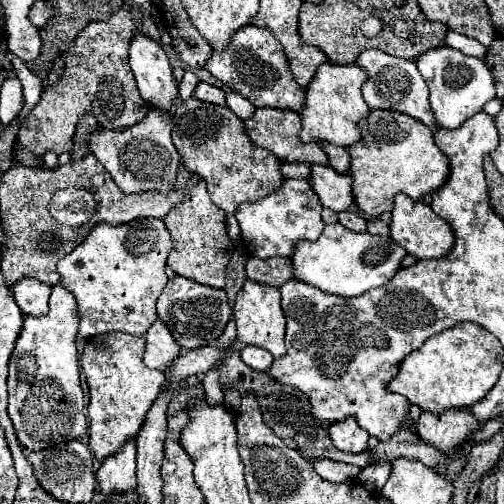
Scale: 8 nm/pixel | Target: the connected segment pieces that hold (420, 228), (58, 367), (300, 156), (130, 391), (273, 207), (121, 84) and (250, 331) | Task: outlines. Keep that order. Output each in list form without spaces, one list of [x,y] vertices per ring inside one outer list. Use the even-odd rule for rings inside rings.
[[[397,193],[391,215],[391,239],[409,255],[417,259],[439,259],[445,257],[447,251],[453,247],[453,229],[445,221],[441,221],[441,217],[437,217],[423,201],[415,201],[403,193]]]
[[[61,285],[53,287],[47,315],[25,317],[23,321],[23,327],[15,343],[15,351],[9,359],[7,385],[9,385],[9,417],[13,421],[19,443],[27,449],[41,451],[45,447],[67,443],[71,439],[81,439],[87,433],[87,419],[83,415],[83,391],[79,385],[79,357],[75,345],[77,329],[79,329],[79,315],[75,297]]]
[[[263,107],[263,109],[255,109],[253,117],[243,121],[249,139],[257,145],[263,147],[267,151],[271,151],[275,157],[279,157],[281,161],[289,161],[289,163],[319,163],[319,165],[329,165],[327,155],[323,153],[321,145],[317,143],[301,143],[299,141],[299,129],[301,129],[301,117],[299,113],[291,111],[291,109],[275,109],[275,107]]]
[[[105,333],[87,339],[81,367],[89,385],[89,445],[95,451],[95,457],[103,461],[139,433],[147,409],[161,391],[163,373],[143,365],[143,337],[127,333]]]
[[[285,179],[285,185],[281,185],[279,191],[273,191],[265,199],[239,205],[239,211],[235,211],[235,217],[241,227],[243,243],[251,255],[287,257],[295,249],[297,241],[301,239],[315,241],[321,235],[325,227],[321,219],[321,209],[323,205],[315,197],[315,191],[311,189],[307,179]]]
[[[123,5],[113,13],[113,17],[105,21],[91,21],[67,49],[63,77],[53,87],[43,91],[41,101],[31,109],[27,117],[23,117],[15,145],[19,149],[27,149],[35,157],[43,157],[47,151],[61,155],[71,149],[77,119],[85,113],[93,113],[99,125],[107,129],[127,129],[143,121],[149,105],[137,91],[127,53],[127,45],[139,27],[141,13],[129,9],[129,5]]]
[[[247,279],[243,289],[237,293],[235,321],[237,321],[237,339],[243,345],[263,347],[273,357],[281,357],[281,355],[287,353],[287,349],[285,349],[285,315],[283,315],[283,309],[281,309],[279,289]]]

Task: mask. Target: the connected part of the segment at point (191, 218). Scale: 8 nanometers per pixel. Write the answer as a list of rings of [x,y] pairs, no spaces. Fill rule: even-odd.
[[[191,179],[185,197],[187,199],[175,205],[169,211],[169,215],[163,219],[173,239],[173,249],[169,251],[167,265],[181,277],[193,279],[213,289],[223,289],[225,269],[233,253],[233,243],[227,237],[227,229],[225,229],[225,213],[215,203],[211,203],[205,181],[201,179]]]

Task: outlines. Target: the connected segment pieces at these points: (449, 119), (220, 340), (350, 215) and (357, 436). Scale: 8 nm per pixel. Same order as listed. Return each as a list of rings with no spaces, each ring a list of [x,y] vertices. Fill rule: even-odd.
[[[441,45],[441,49],[431,49],[431,53],[425,53],[423,57],[419,57],[415,65],[429,87],[431,111],[437,127],[441,129],[461,127],[469,117],[479,113],[487,101],[495,97],[493,75],[487,69],[483,59],[469,57],[457,49]]]
[[[229,319],[229,323],[227,323],[225,329],[223,329],[223,333],[217,337],[215,347],[219,347],[219,349],[227,349],[233,341],[235,341],[235,321]]]
[[[343,211],[343,213],[339,213],[339,223],[341,223],[343,227],[355,231],[355,233],[367,229],[367,221],[365,221],[365,217],[359,215],[357,211]]]
[[[347,417],[329,427],[333,445],[345,453],[363,453],[367,449],[369,433],[361,429],[353,417]]]

